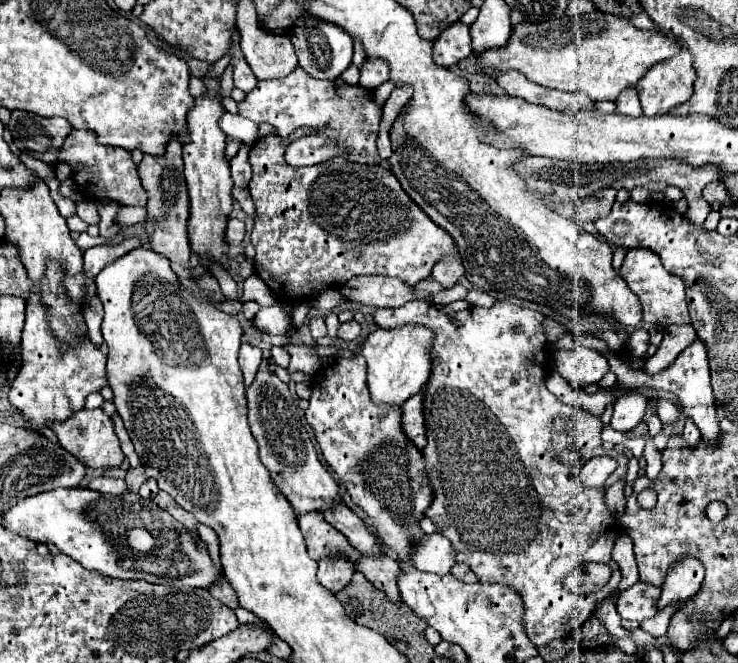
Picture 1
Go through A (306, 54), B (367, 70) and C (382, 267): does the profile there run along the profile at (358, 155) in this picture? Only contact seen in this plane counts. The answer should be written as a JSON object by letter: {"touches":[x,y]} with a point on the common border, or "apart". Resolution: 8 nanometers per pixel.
{"A":{"touches":[316,78]},"B":{"touches":[365,88]},"C":{"touches":[323,160]}}

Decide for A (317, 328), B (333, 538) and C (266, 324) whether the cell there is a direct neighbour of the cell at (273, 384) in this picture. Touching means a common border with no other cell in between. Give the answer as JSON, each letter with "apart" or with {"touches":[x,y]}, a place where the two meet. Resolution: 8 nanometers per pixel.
{"A":"apart","B":{"touches":[307,511]},"C":"apart"}

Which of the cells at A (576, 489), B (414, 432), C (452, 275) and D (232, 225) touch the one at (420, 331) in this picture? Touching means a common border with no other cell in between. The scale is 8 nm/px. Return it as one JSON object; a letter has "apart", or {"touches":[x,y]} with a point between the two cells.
{"A":{"touches":[432,343]},"B":{"touches":[411,395]},"C":"apart","D":"apart"}

